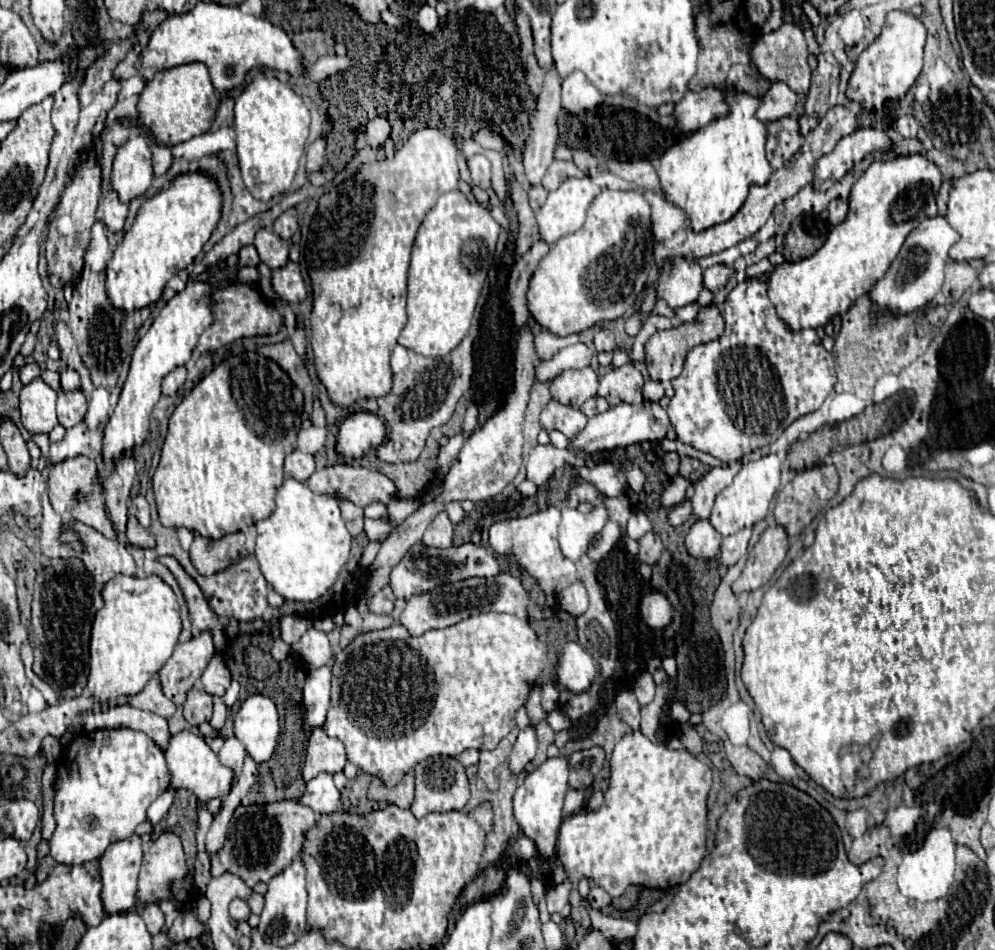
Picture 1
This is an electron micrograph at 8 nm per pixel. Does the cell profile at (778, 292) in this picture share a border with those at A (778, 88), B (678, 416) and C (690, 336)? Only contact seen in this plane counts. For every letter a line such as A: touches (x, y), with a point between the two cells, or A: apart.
A: apart
B: touches (781, 317)
C: apart

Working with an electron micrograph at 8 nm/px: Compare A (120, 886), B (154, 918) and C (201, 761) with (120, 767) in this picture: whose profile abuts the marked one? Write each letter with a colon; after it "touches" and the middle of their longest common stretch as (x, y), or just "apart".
A: touches (113, 841)
B: apart
C: touches (167, 767)

